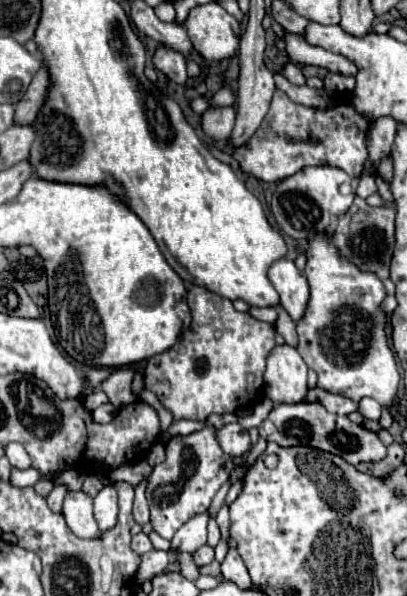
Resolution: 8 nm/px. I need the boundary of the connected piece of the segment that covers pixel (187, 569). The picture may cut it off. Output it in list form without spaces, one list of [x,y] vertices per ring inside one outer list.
[[[170,550],[170,554],[172,554],[172,560],[176,560],[176,562],[180,564],[180,574],[182,574],[184,578],[196,580],[196,578],[200,576],[200,572],[198,572],[198,568],[196,568],[196,564],[192,562],[192,556],[190,556],[188,552],[174,552],[174,550]]]

